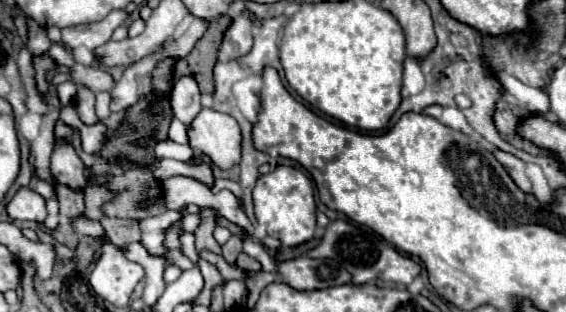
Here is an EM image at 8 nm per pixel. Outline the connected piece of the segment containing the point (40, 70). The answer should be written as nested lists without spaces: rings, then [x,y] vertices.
[[[41,53],[41,55],[33,55],[33,67],[35,67],[35,85],[37,85],[37,91],[41,95],[45,95],[49,91],[47,71],[57,67],[57,63],[49,57],[49,53]]]

